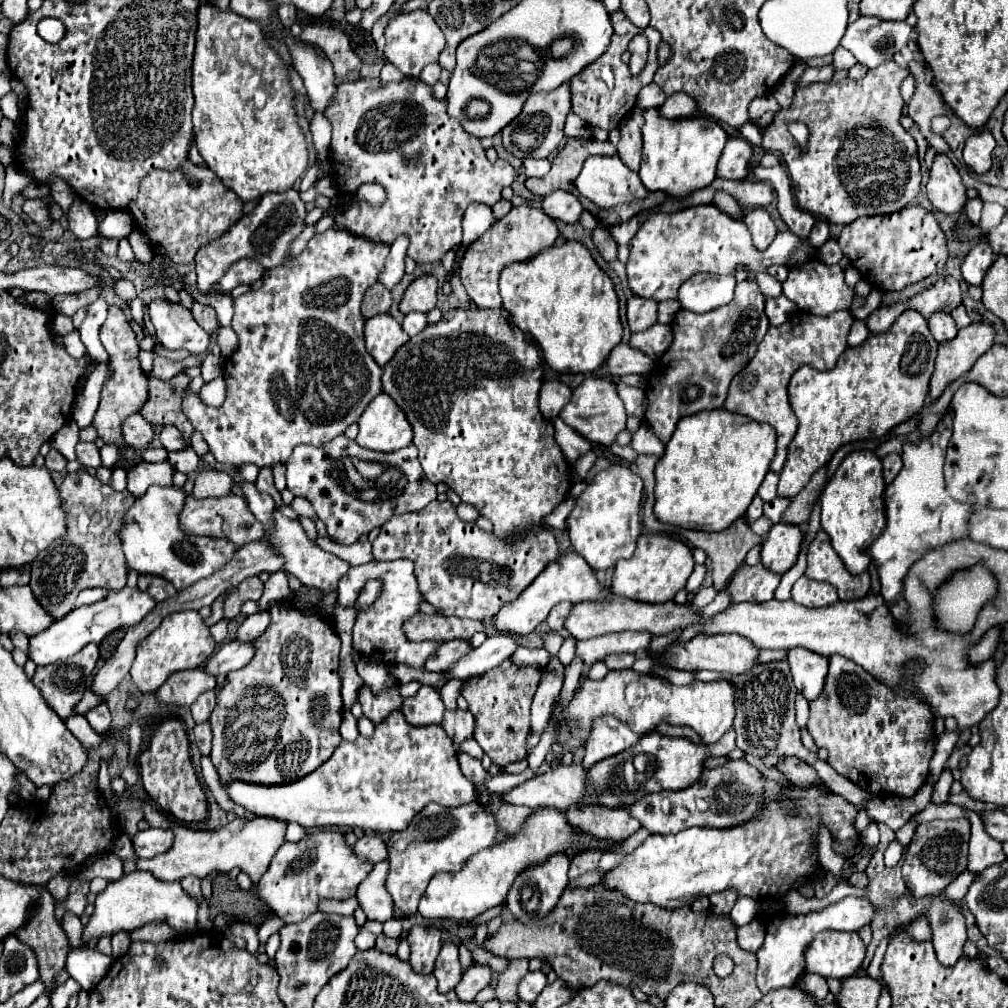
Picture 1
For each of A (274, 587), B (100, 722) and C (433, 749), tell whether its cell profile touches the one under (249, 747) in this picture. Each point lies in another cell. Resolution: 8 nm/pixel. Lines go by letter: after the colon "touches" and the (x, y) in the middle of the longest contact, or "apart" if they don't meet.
A: touches (276, 604)
B: apart
C: touches (293, 781)

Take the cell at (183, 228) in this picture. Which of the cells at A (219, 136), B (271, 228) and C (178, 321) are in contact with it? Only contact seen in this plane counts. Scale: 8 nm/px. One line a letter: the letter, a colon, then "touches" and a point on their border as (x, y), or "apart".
A: touches (224, 184)
B: touches (217, 237)
C: apart

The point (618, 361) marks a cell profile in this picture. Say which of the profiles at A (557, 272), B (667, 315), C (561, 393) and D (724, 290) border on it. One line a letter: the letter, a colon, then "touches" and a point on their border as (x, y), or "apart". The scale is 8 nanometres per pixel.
A: touches (609, 353)
B: apart
C: apart
D: apart

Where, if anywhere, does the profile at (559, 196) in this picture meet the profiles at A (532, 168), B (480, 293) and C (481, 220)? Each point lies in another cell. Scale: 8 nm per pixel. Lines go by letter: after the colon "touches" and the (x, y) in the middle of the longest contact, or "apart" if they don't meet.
A: apart
B: touches (546, 213)
C: apart

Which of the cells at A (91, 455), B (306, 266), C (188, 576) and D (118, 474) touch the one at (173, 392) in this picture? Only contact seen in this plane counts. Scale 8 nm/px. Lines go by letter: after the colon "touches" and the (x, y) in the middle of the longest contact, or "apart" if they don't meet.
A: apart
B: touches (184, 411)
C: apart
D: apart

